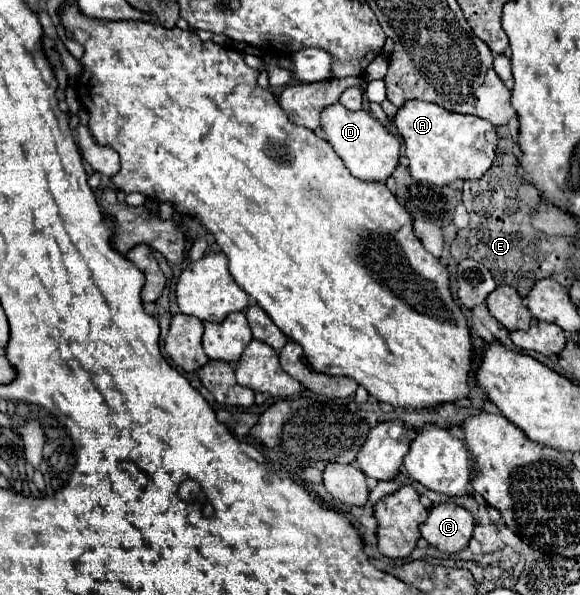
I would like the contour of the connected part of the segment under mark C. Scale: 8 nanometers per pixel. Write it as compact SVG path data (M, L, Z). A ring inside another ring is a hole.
M455 502L431 506L427 520L419 526L421 536L441 552L461 552L473 534L473 516Z

